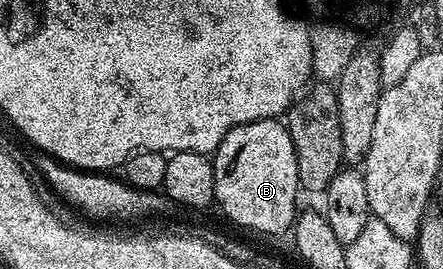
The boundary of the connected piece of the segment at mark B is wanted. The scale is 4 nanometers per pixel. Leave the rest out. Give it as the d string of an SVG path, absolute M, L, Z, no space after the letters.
M254 120L248 124L239 124L233 130L225 134L225 138L220 142L218 148L213 153L213 163L215 166L215 204L220 208L233 223L239 228L248 228L251 232L264 232L267 236L275 236L278 232L283 232L292 227L297 219L297 207L295 203L299 200L301 189L299 187L299 175L297 174L297 154L293 150L293 138L289 134L286 123L274 120Z

